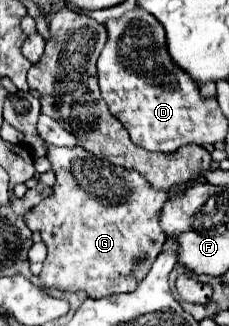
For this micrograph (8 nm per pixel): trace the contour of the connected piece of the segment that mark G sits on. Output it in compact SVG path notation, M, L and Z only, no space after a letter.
M48 143L46 157L56 173L56 185L48 199L34 207L34 211L26 213L26 225L32 231L40 231L42 241L48 247L48 257L38 275L42 285L68 293L86 291L92 299L134 291L134 285L146 275L166 241L158 227L158 211L164 207L168 193L154 191L136 171L114 167L106 159L90 155L80 147L68 149Z

